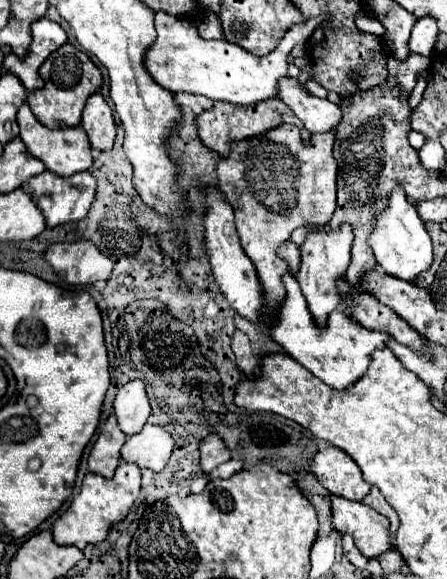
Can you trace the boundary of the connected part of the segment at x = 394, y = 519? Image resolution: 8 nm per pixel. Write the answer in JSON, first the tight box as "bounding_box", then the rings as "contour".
{"bounding_box":[363,489,399,533],"contour":[[[371,489],[371,493],[363,499],[363,503],[369,505],[369,507],[373,507],[375,511],[379,511],[381,515],[387,515],[389,521],[391,521],[391,533],[395,533],[395,529],[399,527],[399,515],[395,513],[393,507],[389,507],[389,503],[383,499],[383,495],[379,491]]]}

